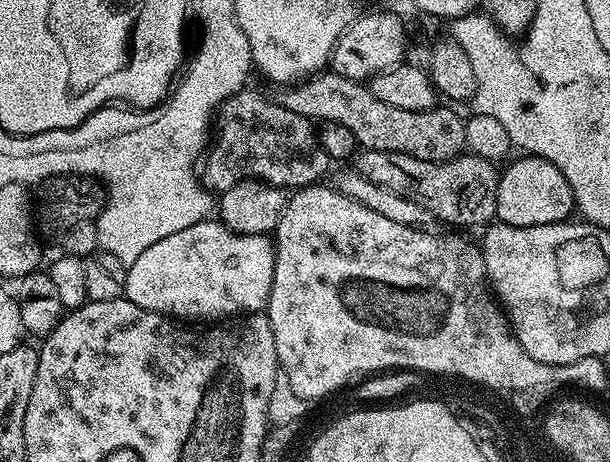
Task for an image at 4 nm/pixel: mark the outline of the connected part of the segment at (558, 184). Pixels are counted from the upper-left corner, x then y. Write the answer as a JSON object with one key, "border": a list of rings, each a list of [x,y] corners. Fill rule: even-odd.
{"border":[[[523,153],[518,157],[520,159],[512,158],[506,164],[507,168],[502,168],[497,185],[495,219],[514,227],[549,225],[570,220],[576,205],[573,189],[569,189],[569,181],[565,181],[565,173],[561,173],[553,161],[545,161],[536,155]]]}

